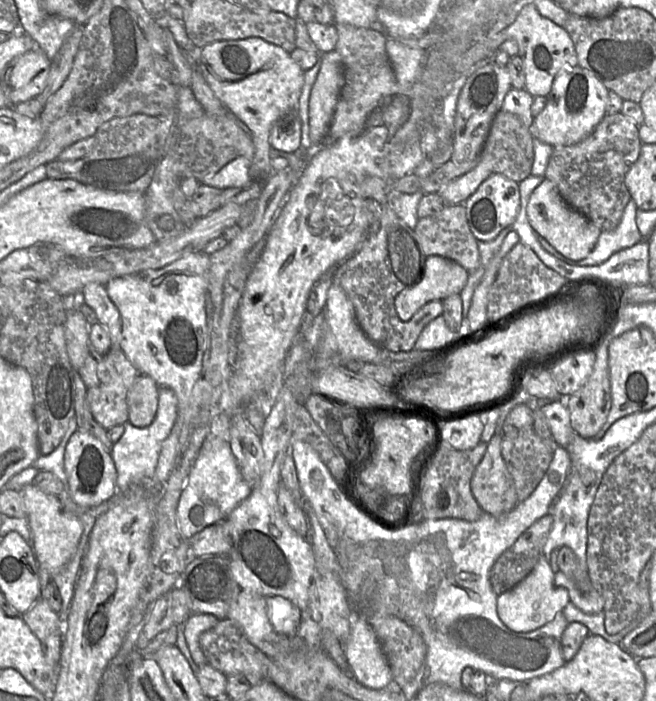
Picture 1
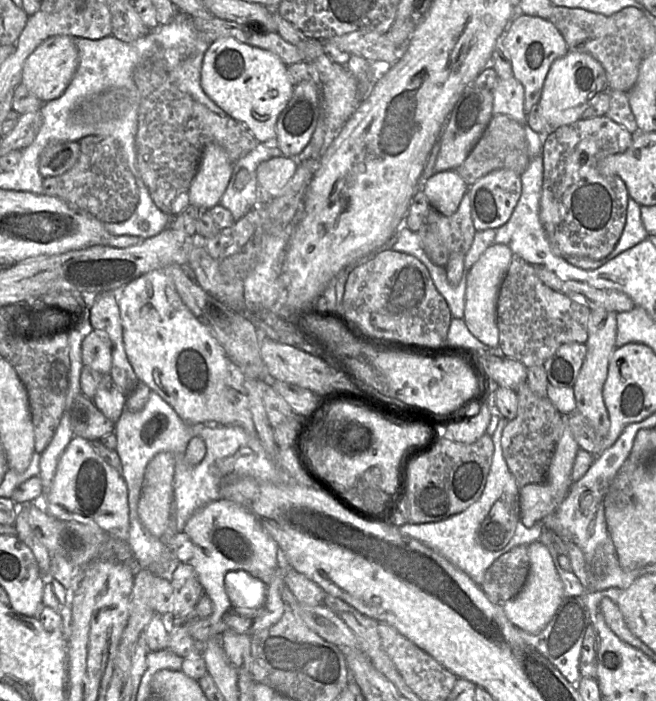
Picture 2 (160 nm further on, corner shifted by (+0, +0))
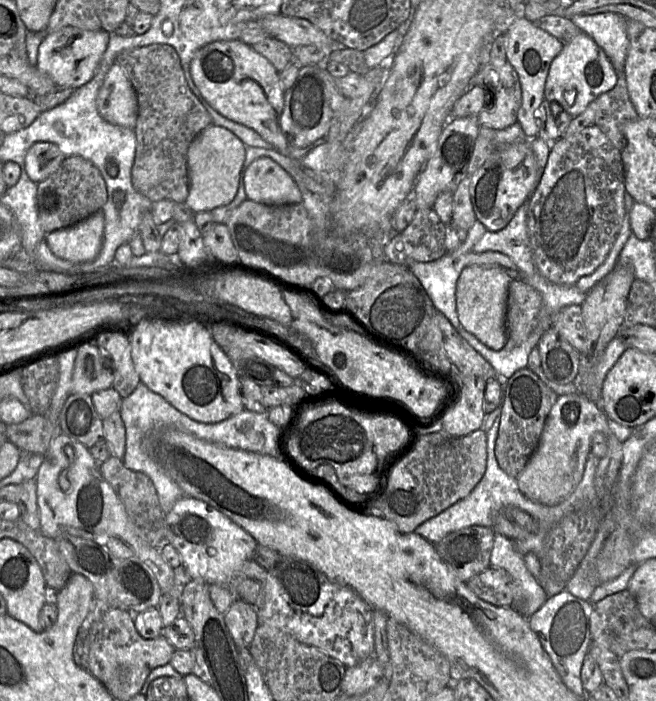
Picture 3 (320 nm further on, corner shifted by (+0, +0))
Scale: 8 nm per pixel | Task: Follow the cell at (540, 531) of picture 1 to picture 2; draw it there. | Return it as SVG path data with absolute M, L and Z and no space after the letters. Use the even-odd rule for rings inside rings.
M528 545L512 548L486 570L481 588L496 606L515 598L525 584L530 569Z

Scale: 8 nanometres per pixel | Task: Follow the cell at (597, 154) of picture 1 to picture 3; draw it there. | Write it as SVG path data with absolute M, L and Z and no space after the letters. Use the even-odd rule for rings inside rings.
M595 124L584 128L578 133L569 137L560 137L552 143L546 166L542 172L539 183L528 198L527 207L527 231L532 250L532 256L540 274L552 283L560 285L576 285L578 280L594 272L606 259L616 237L621 229L625 216L623 163L621 159L622 151L616 148L602 130Z

